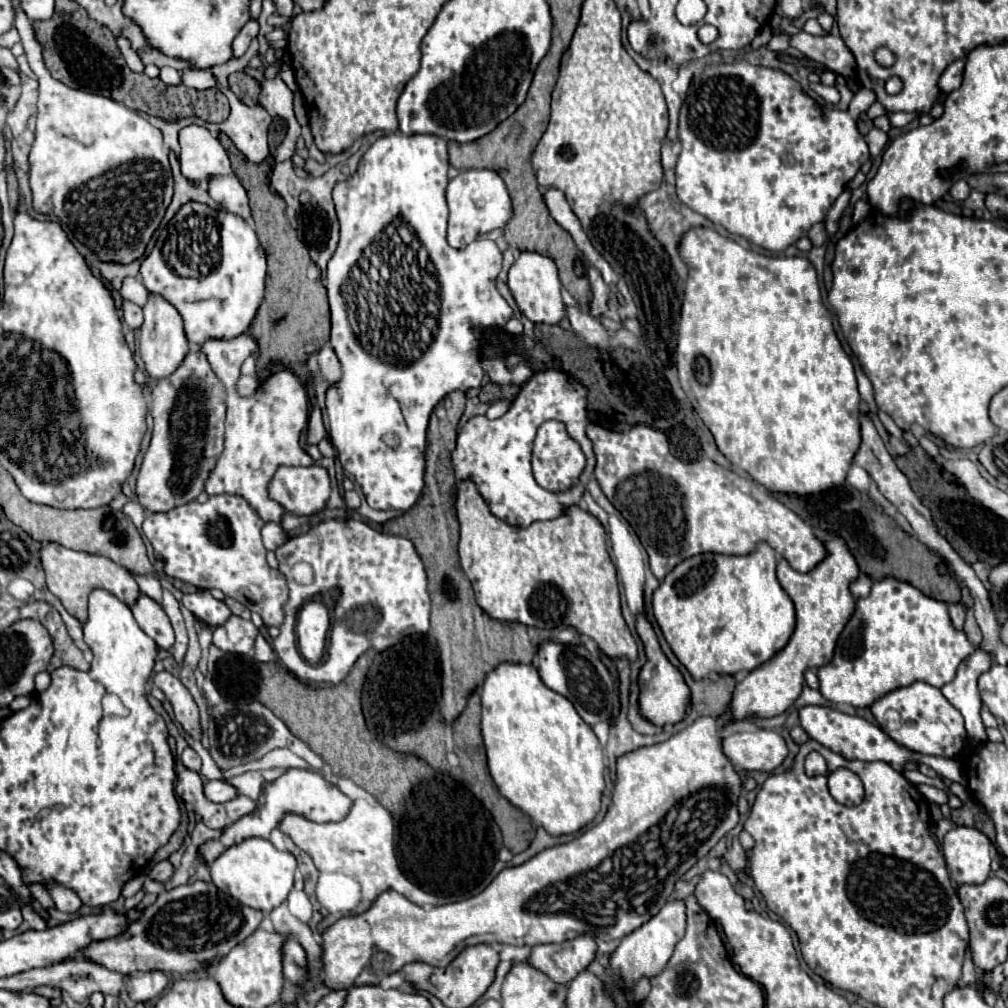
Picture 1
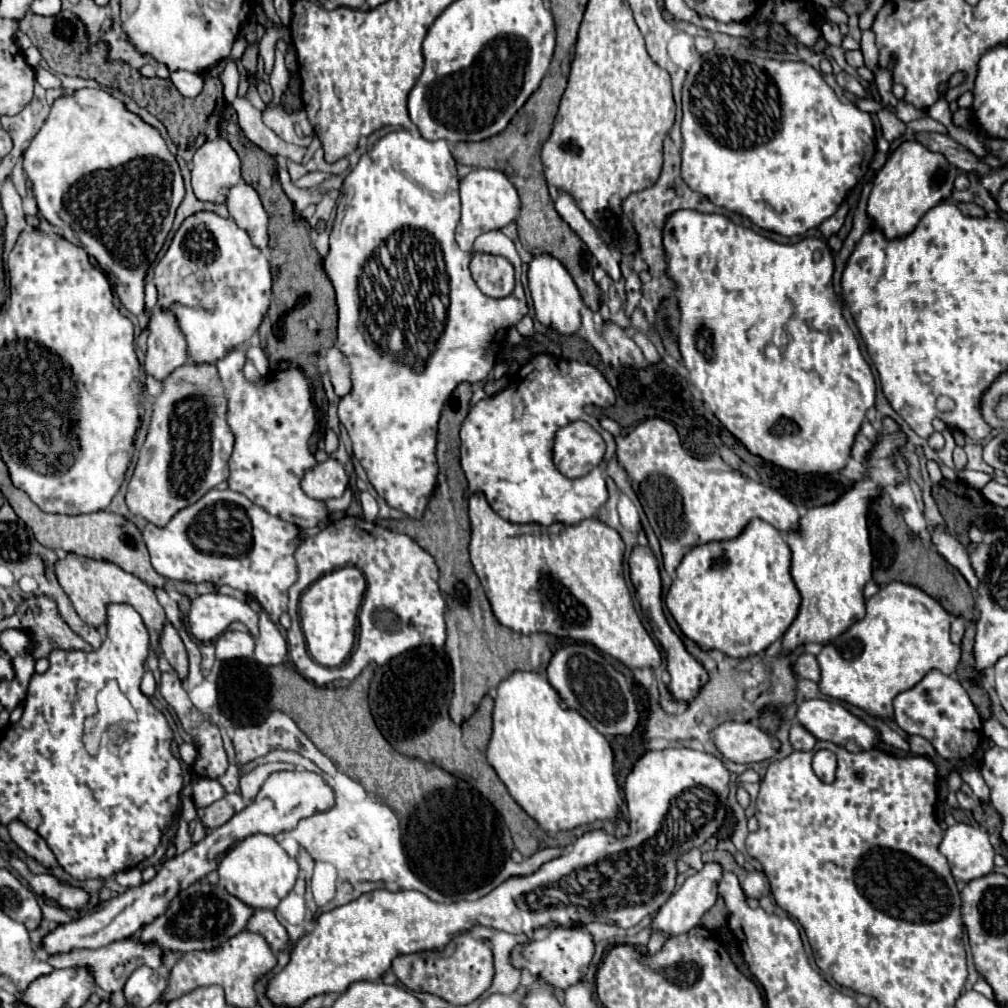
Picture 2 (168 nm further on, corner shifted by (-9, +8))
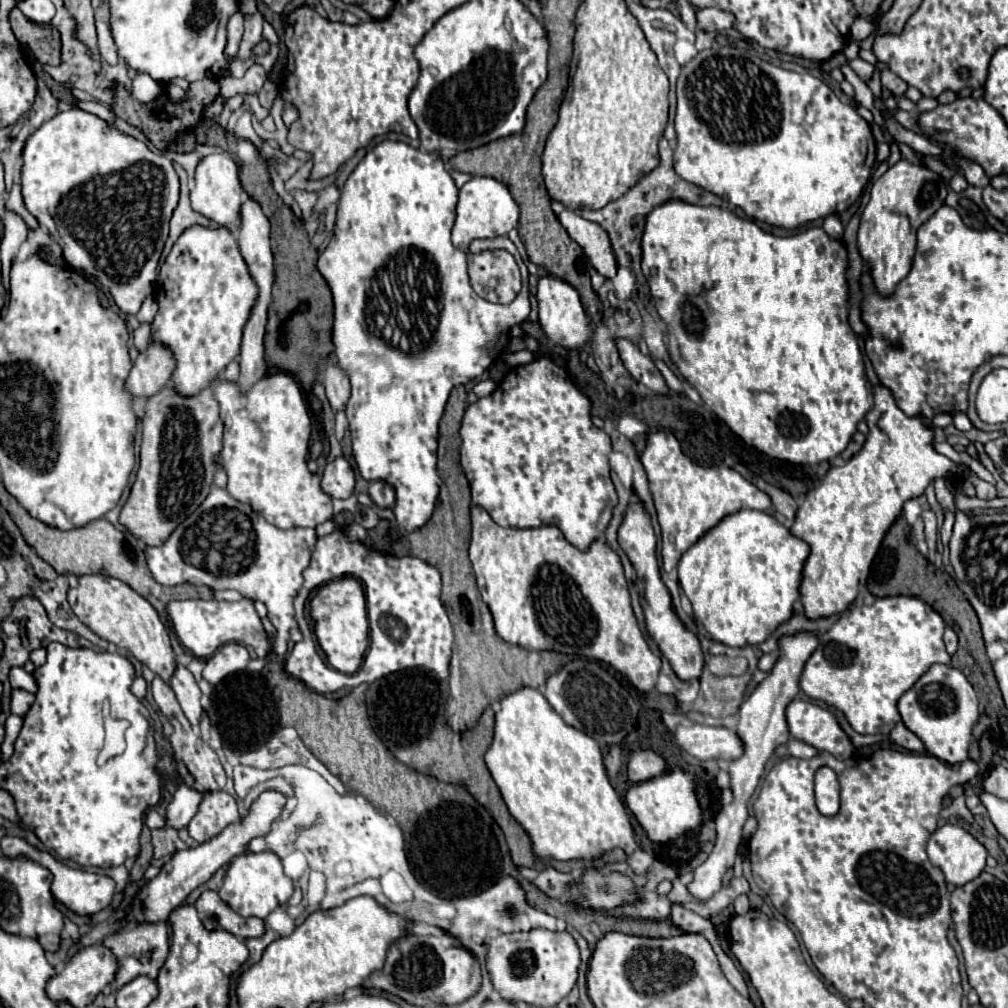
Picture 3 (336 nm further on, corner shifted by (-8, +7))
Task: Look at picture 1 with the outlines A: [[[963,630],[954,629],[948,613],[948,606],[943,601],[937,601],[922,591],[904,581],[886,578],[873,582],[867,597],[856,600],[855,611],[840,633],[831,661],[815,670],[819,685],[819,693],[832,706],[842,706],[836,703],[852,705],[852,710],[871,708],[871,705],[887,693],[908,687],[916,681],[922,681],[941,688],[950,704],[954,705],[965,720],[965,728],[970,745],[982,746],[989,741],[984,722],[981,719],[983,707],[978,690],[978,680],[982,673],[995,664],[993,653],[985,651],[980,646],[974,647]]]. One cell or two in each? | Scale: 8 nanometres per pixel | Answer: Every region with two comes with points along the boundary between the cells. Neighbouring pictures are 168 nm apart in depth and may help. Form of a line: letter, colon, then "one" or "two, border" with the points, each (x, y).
A: two, border (975, 647), (956, 667), (953, 679), (940, 687)

